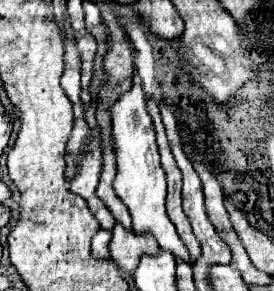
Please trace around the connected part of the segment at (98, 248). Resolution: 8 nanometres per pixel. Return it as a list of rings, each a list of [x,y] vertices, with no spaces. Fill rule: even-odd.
[[[99,230],[91,241],[92,254],[97,258],[109,258],[109,244],[111,242],[111,234],[107,230]]]

